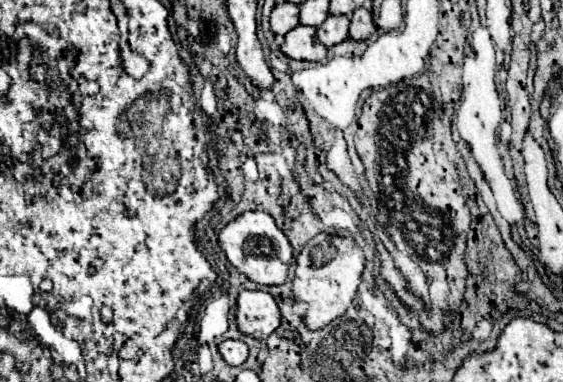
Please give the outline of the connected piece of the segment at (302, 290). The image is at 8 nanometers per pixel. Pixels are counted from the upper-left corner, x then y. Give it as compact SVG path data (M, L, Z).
M321 232L303 246L301 254L297 256L293 296L297 302L305 302L309 306L303 318L309 330L319 330L347 312L349 304L357 294L363 268L365 268L365 254L349 236Z

